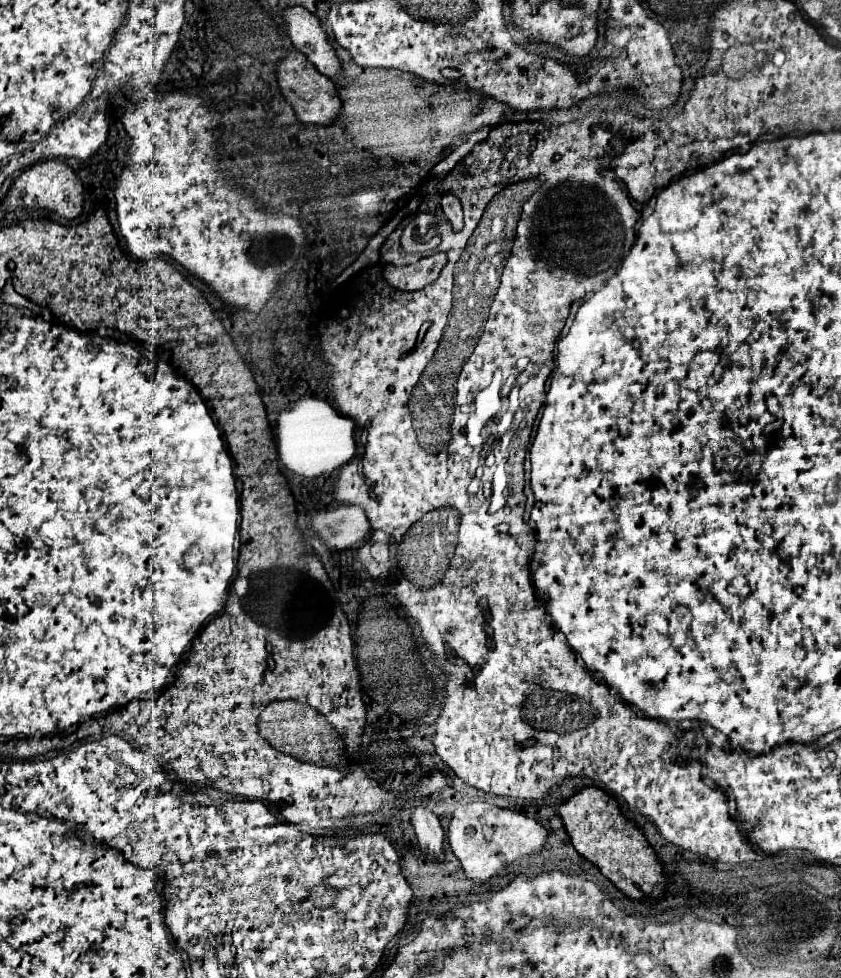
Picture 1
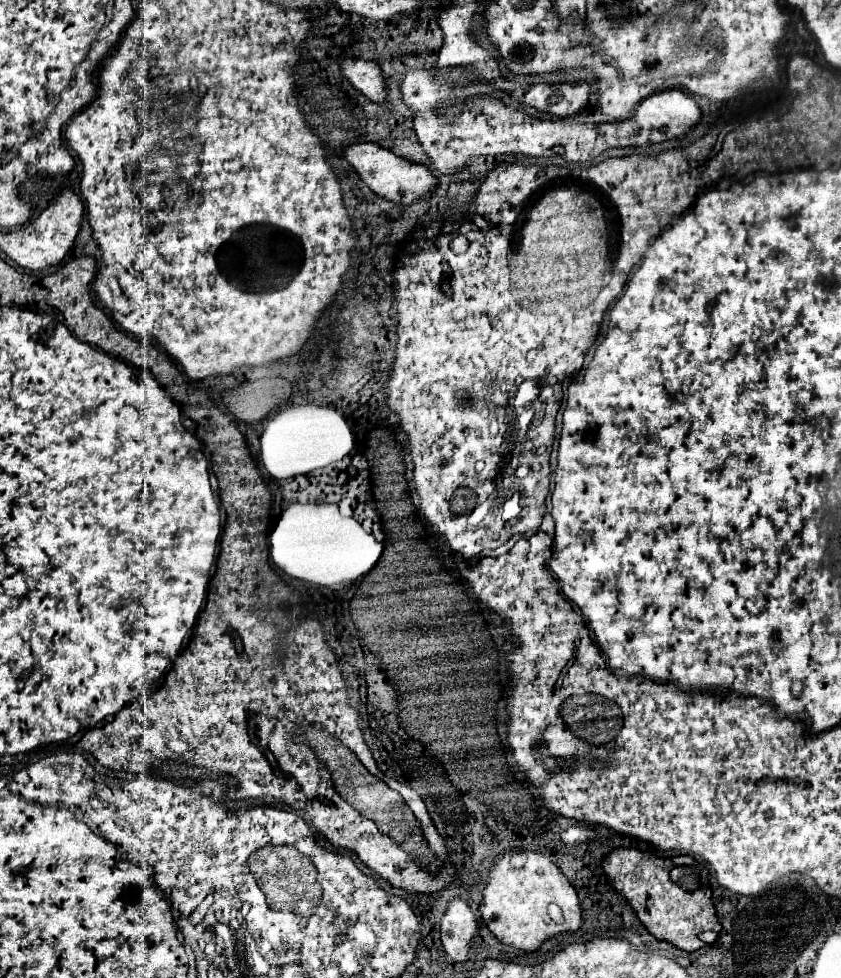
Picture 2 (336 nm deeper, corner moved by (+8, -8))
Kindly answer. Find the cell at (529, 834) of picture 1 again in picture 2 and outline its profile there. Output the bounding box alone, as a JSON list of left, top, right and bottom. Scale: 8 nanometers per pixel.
[480,852,582,952]

